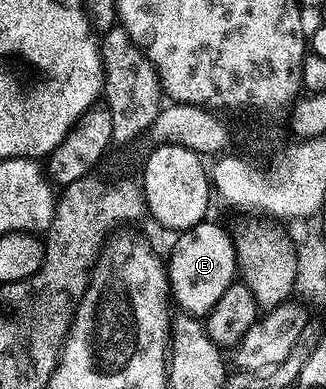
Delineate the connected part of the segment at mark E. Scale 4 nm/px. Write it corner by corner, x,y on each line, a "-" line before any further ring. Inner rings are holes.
204,220
196,224
193,228
182,231
175,242
175,247
171,250
171,259
166,259
165,269
169,283
169,294
179,305
178,309
182,313
191,315
192,318
200,320
206,319
207,313
221,300
225,288
229,288
237,278
236,243
231,243
231,238
212,220

